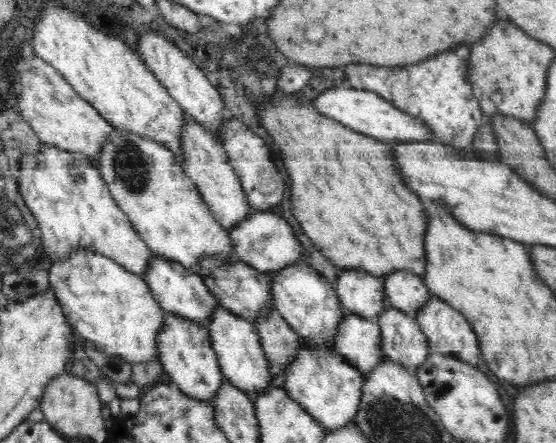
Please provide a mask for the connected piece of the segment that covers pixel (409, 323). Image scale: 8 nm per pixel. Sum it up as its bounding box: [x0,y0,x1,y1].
[376,307,428,370]

